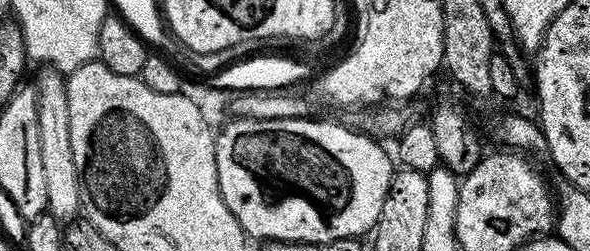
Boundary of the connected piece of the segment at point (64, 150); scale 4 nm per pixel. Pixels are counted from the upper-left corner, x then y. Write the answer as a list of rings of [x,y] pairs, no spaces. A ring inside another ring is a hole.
[[[54,69],[45,70],[47,71],[35,80],[39,157],[43,161],[43,178],[47,180],[48,214],[65,221],[82,210],[79,177],[75,169],[75,153],[71,153],[71,109],[67,105],[66,76]]]

